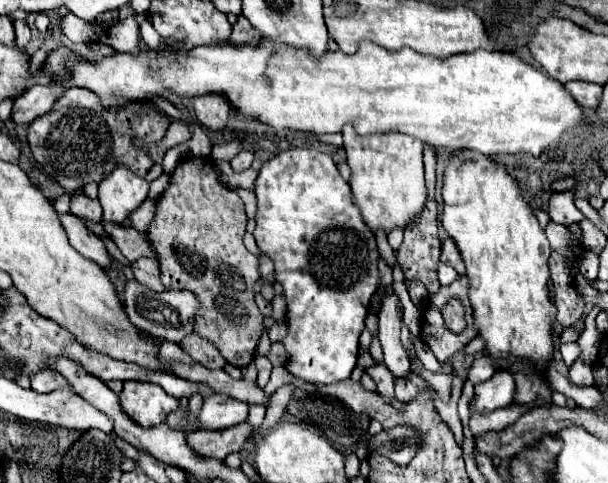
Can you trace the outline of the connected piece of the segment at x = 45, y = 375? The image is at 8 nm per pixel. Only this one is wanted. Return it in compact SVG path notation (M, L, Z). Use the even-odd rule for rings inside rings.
M40 370L38 374L30 378L30 382L32 382L32 390L36 392L52 392L58 388L70 388L68 380L54 370Z

